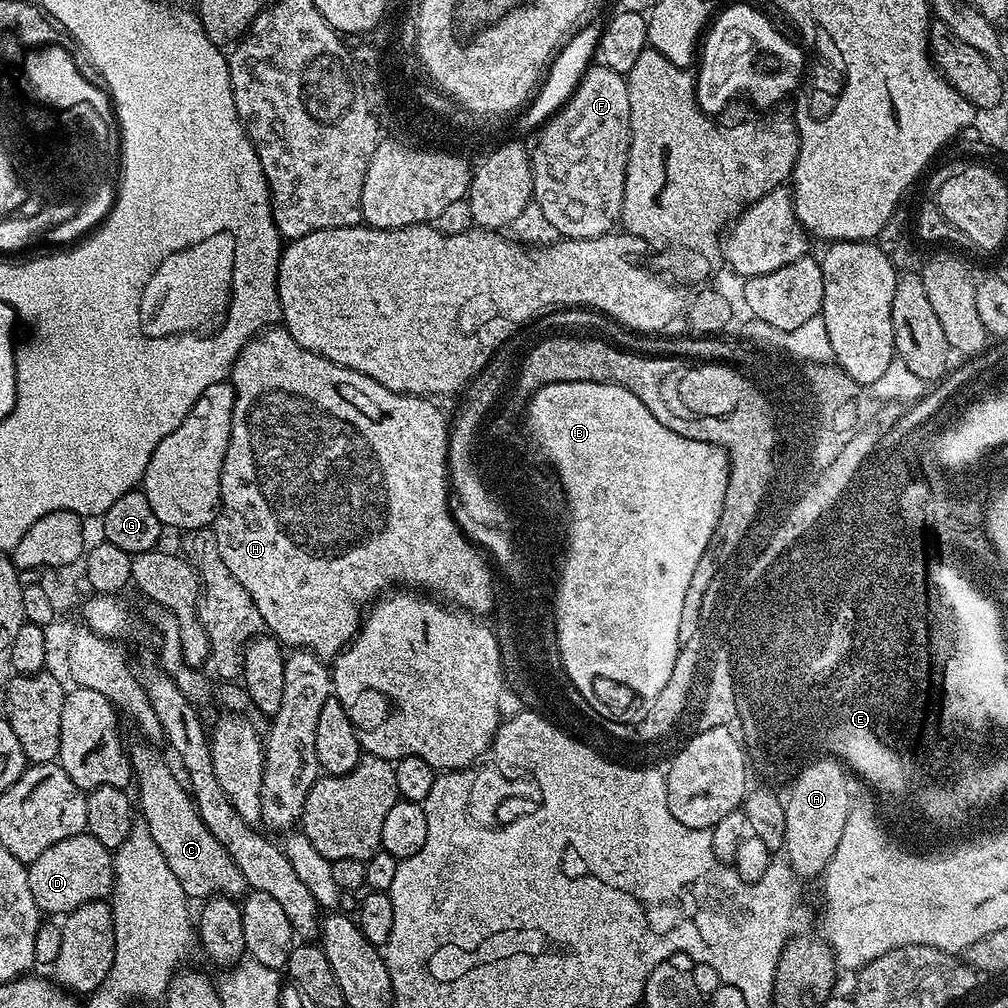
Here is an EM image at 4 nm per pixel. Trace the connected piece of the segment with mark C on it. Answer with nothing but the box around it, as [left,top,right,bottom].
[130,743,246,902]

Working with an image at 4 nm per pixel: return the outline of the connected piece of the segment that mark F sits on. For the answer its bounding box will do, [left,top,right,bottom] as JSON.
[530,62,630,240]

